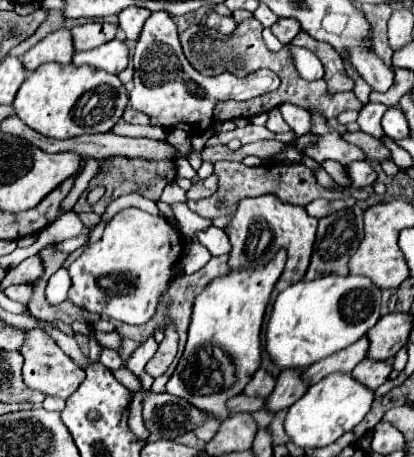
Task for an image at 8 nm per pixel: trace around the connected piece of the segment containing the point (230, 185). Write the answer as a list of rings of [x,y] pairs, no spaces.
[[[218,161],[214,163],[214,174],[218,175],[218,191],[202,201],[186,201],[186,205],[190,207],[190,211],[206,217],[206,219],[214,219],[220,215],[232,215],[238,201],[244,197],[258,197],[264,193],[274,193],[280,197],[280,201],[284,203],[292,203],[292,205],[308,205],[310,201],[324,197],[324,199],[334,199],[336,193],[324,189],[318,185],[314,173],[304,165],[304,163],[296,163],[296,165],[270,165],[270,167],[246,167],[244,163],[234,163],[234,161]]]

